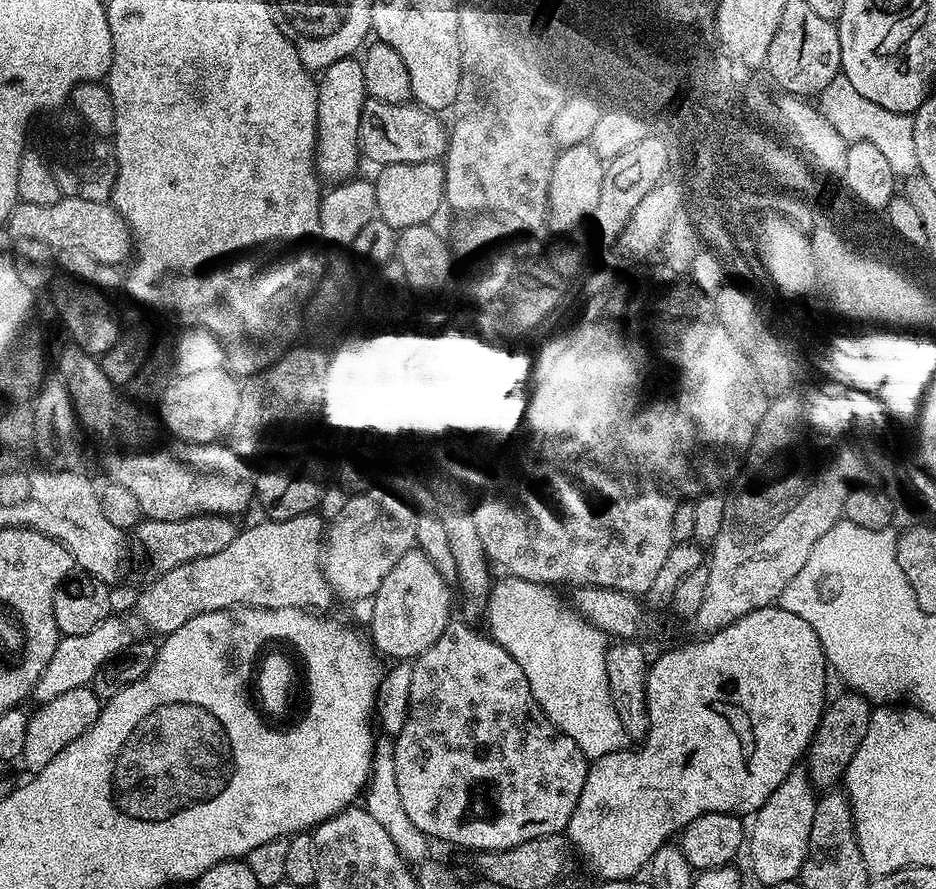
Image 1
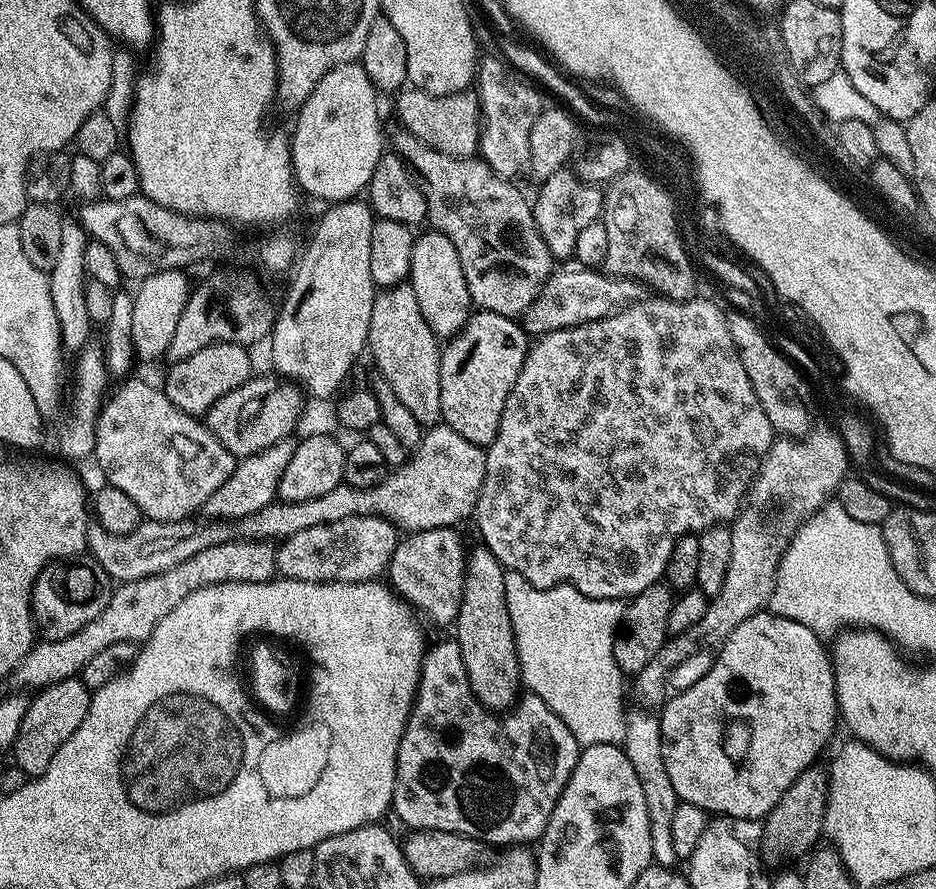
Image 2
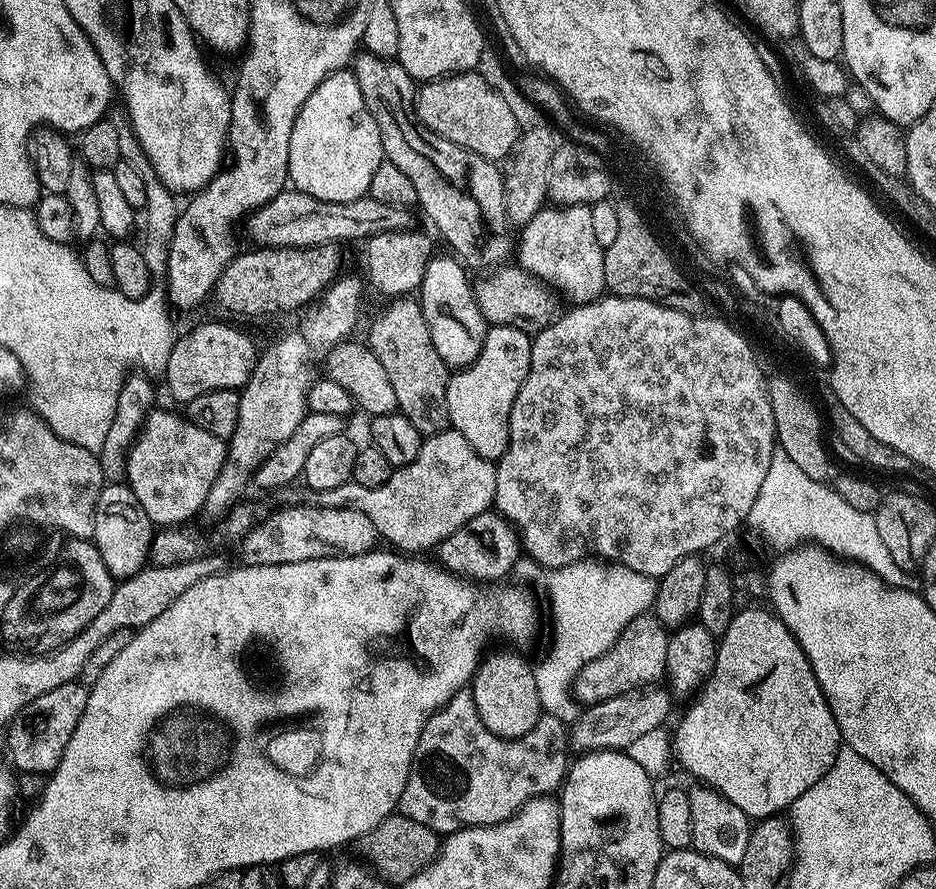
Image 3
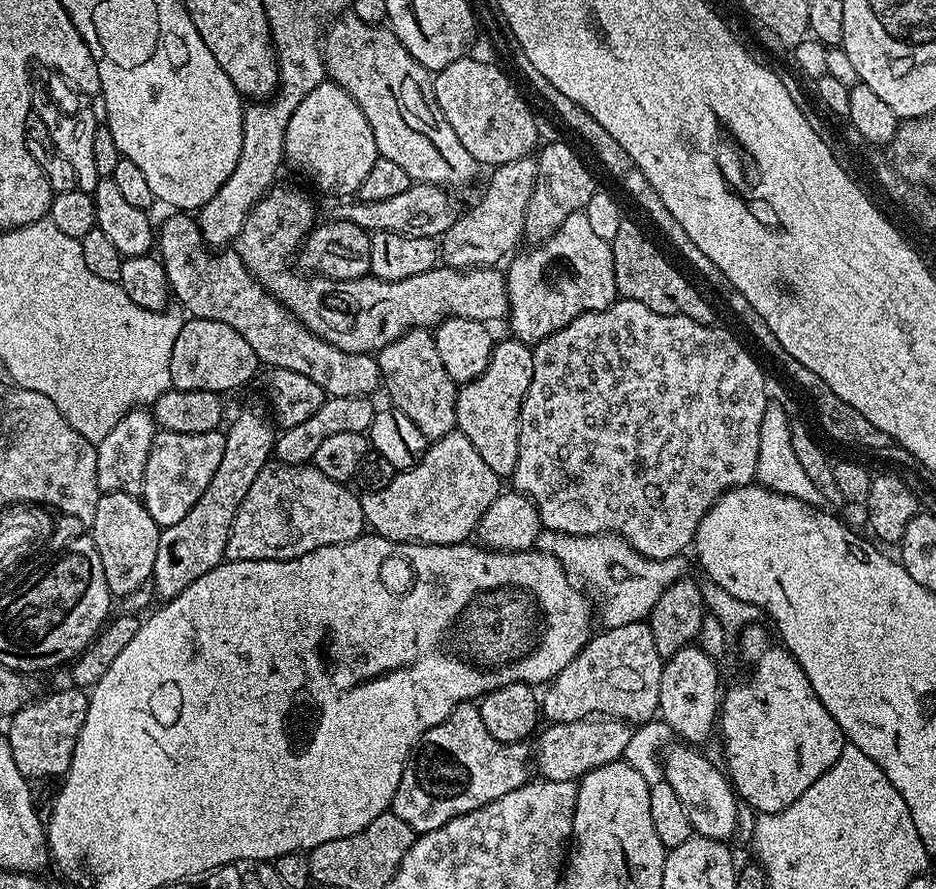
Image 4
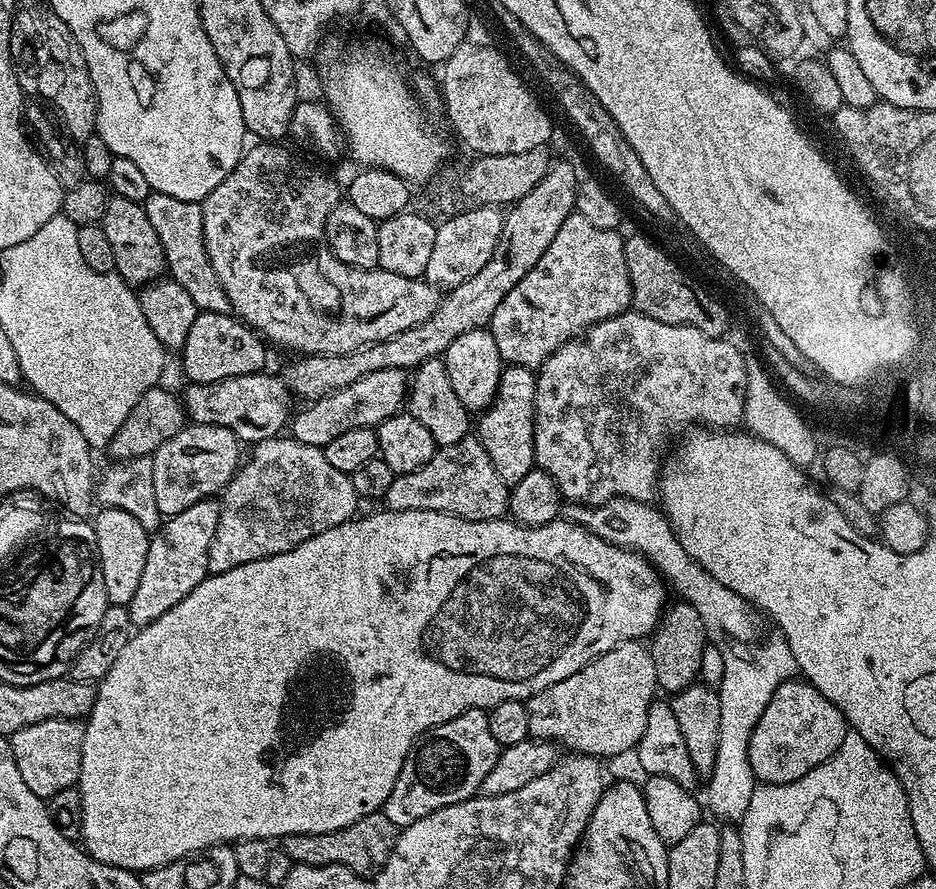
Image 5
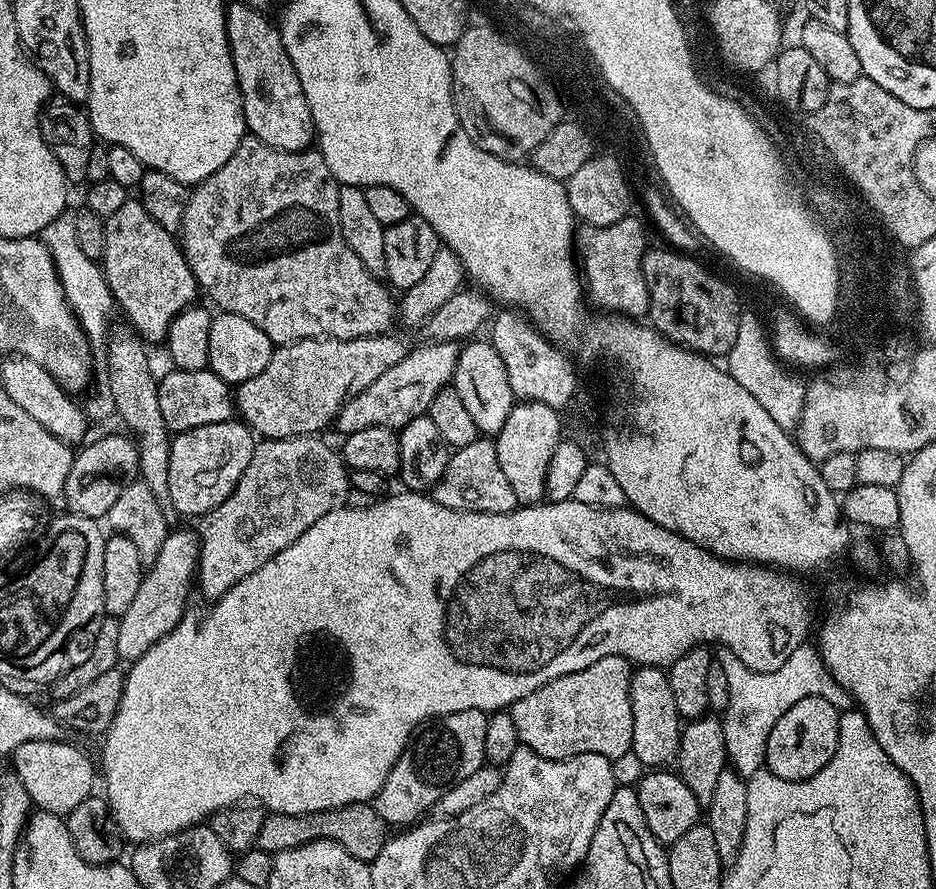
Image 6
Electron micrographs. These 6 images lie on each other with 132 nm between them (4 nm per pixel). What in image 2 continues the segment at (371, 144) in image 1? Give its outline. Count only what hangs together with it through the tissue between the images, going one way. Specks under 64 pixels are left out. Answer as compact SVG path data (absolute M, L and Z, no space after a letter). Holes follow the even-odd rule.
M409 87L401 91L395 100L396 116L404 123L401 124L403 131L442 154L461 158L477 155L480 146L480 102L476 99L475 91L435 96L420 88Z

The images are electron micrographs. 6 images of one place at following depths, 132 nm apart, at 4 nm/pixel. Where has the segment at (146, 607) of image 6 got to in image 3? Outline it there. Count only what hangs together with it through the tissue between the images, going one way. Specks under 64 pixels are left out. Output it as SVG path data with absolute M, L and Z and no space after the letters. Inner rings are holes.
M337 275L319 299L303 313L305 316L300 328L278 337L265 352L263 349L257 355L254 370L240 392L238 426L226 442L224 465L222 470L218 470L214 486L210 486L207 511L223 514L237 503L245 495L243 492L248 484L250 488L260 463L278 450L278 446L298 430L298 422L308 415L308 395L318 379L312 364L319 360L321 363L337 344L355 333L352 331L360 320L360 299L364 296L364 288L366 292L365 281L361 277L360 280L356 276Z

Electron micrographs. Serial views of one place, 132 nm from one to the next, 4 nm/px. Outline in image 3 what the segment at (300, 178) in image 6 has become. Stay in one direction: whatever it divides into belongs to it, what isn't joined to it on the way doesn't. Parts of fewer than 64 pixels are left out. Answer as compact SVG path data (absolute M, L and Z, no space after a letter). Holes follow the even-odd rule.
M519 266L502 267L481 280L484 281L480 285L477 283L474 291L478 306L489 325L514 326L523 332L535 334L553 324L561 311L560 304L556 301L557 293Z

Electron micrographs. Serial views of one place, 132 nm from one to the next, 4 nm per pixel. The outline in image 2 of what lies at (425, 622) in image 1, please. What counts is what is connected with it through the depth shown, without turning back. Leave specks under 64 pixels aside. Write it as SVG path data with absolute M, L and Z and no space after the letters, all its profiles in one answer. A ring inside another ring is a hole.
M455 527L435 528L405 535L397 543L386 573L391 587L399 595L418 610L428 608L429 614L440 624L451 625L462 602L466 547L456 531Z

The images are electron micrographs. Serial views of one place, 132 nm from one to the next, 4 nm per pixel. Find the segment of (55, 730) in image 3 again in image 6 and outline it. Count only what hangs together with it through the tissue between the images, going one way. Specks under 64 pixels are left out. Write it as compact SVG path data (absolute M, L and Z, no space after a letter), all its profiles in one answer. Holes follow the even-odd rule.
M61 738L22 742L22 746L18 746L10 753L11 767L18 774L22 786L26 786L29 801L39 811L49 812L61 818L67 818L74 810L74 806L78 806L78 802L93 795L92 783L95 780L97 783L98 780L93 757L91 760L78 745L67 744L66 740Z

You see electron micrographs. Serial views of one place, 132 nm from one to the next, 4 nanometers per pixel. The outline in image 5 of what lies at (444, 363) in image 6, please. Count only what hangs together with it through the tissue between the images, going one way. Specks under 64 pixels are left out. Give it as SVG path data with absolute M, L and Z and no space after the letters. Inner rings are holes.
M405 369L374 370L374 374L366 374L366 378L358 378L358 382L350 382L350 386L342 386L342 390L334 390L334 394L311 401L301 412L299 409L291 417L290 435L293 440L302 442L306 446L323 449L330 442L334 442L338 434L346 434L346 430L375 428L386 418L402 411L408 398L409 383L410 376Z

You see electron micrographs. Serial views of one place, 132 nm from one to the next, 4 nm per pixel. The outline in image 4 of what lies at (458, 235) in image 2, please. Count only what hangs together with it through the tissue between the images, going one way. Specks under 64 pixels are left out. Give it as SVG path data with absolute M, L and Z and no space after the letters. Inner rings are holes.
M345 15L323 37L322 55L327 79L342 86L358 102L358 110L366 114L380 156L402 166L417 184L439 184L442 188L457 190L475 178L476 159L458 142L458 134L454 134L434 98L433 73L402 46L391 27L367 24L357 16Z

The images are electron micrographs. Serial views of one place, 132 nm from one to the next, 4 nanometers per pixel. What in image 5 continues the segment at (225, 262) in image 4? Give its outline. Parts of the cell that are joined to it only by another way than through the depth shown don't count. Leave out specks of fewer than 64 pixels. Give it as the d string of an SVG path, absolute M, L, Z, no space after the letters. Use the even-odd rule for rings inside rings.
M152 191L144 200L143 206L146 218L150 218L150 226L154 226L154 231L158 234L158 242L162 242L166 272L170 279L178 282L178 286L182 286L182 290L194 298L199 311L231 313L232 307L226 298L226 290L222 290L222 282L218 282L218 274L214 274L214 266L210 266L210 258L206 254L200 204Z

